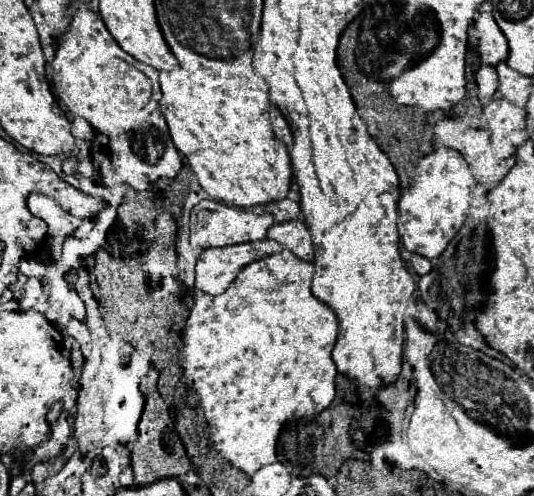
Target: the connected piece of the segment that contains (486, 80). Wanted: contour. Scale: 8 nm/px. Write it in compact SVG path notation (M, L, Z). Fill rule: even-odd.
M481 65L476 71L477 94L481 99L491 99L497 93L497 71L493 65Z

